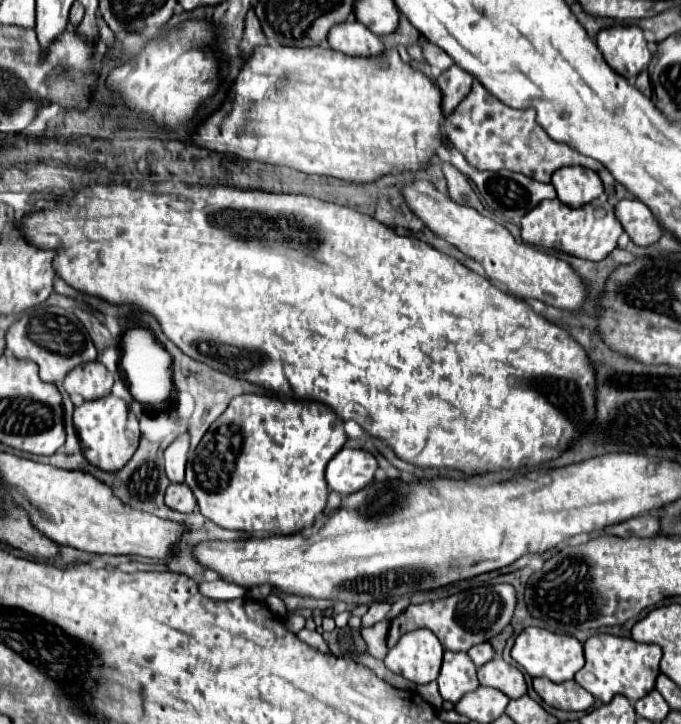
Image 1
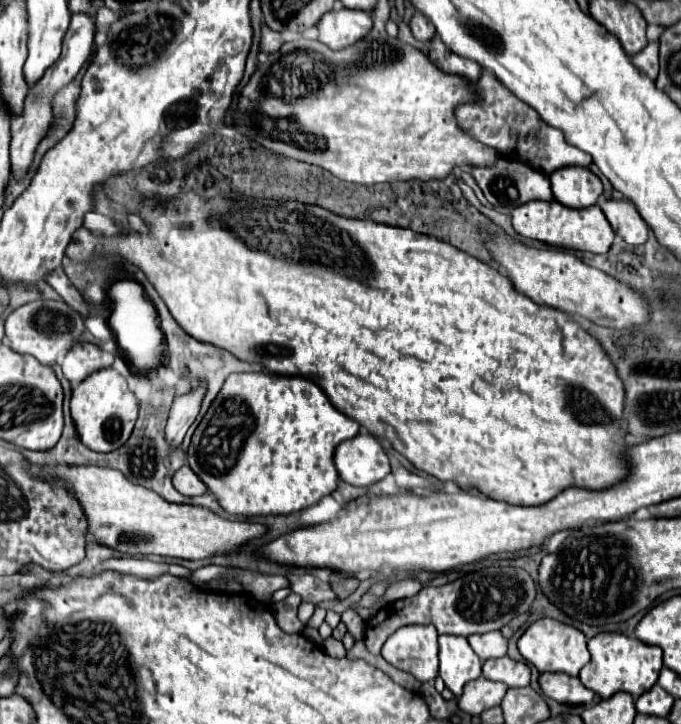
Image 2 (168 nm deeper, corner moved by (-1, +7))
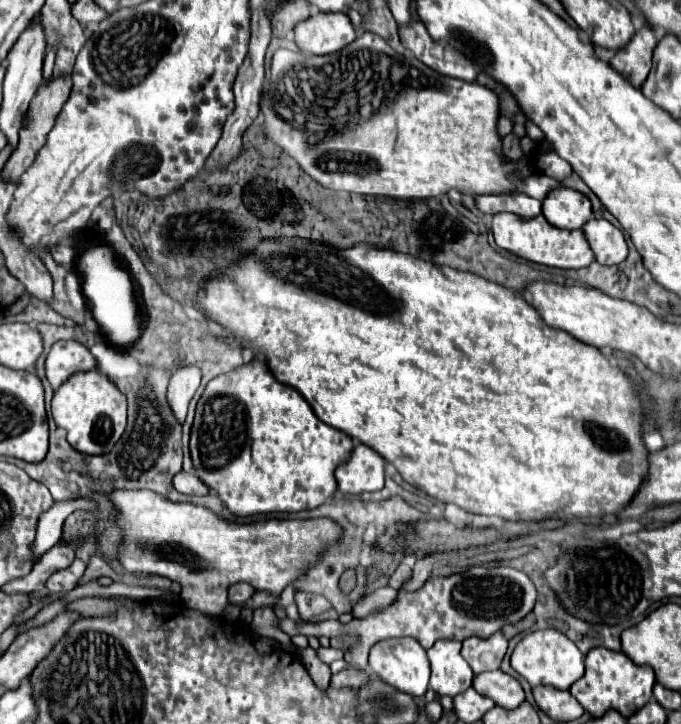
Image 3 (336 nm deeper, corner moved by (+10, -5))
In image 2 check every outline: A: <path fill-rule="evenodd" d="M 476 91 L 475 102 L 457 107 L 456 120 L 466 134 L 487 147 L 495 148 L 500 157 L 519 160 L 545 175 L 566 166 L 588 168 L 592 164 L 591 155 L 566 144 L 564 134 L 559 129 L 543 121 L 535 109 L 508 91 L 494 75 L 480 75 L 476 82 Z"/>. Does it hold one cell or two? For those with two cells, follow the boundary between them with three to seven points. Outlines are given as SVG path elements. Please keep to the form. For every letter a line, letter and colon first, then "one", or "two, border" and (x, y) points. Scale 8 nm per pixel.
A: one

